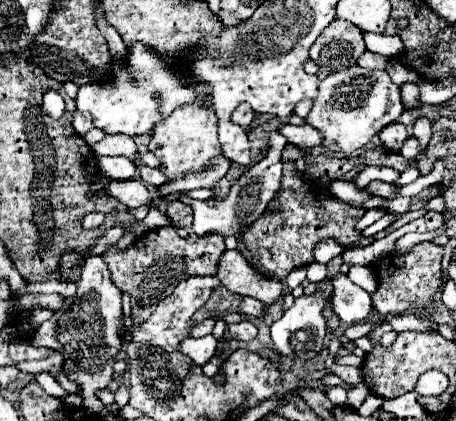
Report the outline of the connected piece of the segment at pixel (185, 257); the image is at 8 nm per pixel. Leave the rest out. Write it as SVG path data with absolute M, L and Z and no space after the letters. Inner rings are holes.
M180 200L170 202L166 216L170 218L170 226L156 228L146 232L144 238L136 240L126 250L108 250L104 252L104 260L110 268L112 282L132 296L132 320L142 322L146 320L154 310L156 304L166 298L174 286L180 280L186 280L190 276L208 276L216 274L218 260L224 254L224 238L222 236L196 236L196 232L188 226L192 226L192 208L188 204L182 204ZM178 228L188 230L188 236L178 236ZM202 258L202 260L200 260Z

